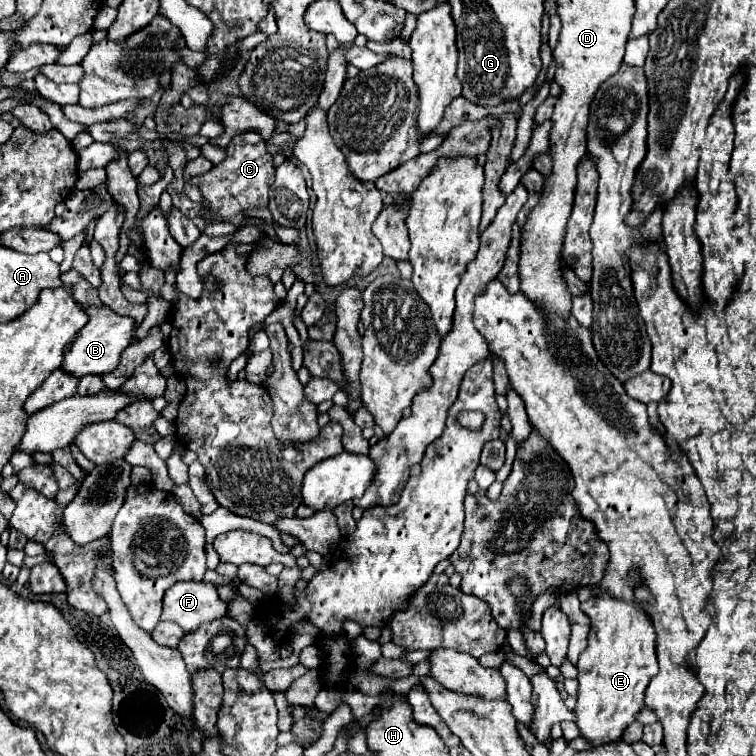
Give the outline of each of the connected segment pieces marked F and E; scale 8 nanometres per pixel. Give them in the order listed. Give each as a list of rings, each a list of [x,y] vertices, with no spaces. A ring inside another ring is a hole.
[[[177,582],[165,594],[161,620],[177,622],[185,632],[195,632],[203,622],[211,622],[215,618],[223,618],[225,612],[227,612],[227,604],[219,598],[217,588],[213,584],[205,584],[205,582]]]
[[[601,594],[597,600],[587,600],[581,604],[581,610],[591,618],[591,632],[589,632],[589,646],[579,656],[577,662],[577,706],[573,710],[575,724],[579,728],[579,734],[589,740],[591,748],[597,748],[601,744],[611,744],[623,738],[623,732],[629,724],[635,722],[637,712],[645,706],[645,688],[649,680],[657,674],[657,658],[655,658],[655,628],[651,626],[651,620],[647,614],[627,602],[617,602],[609,594]]]

